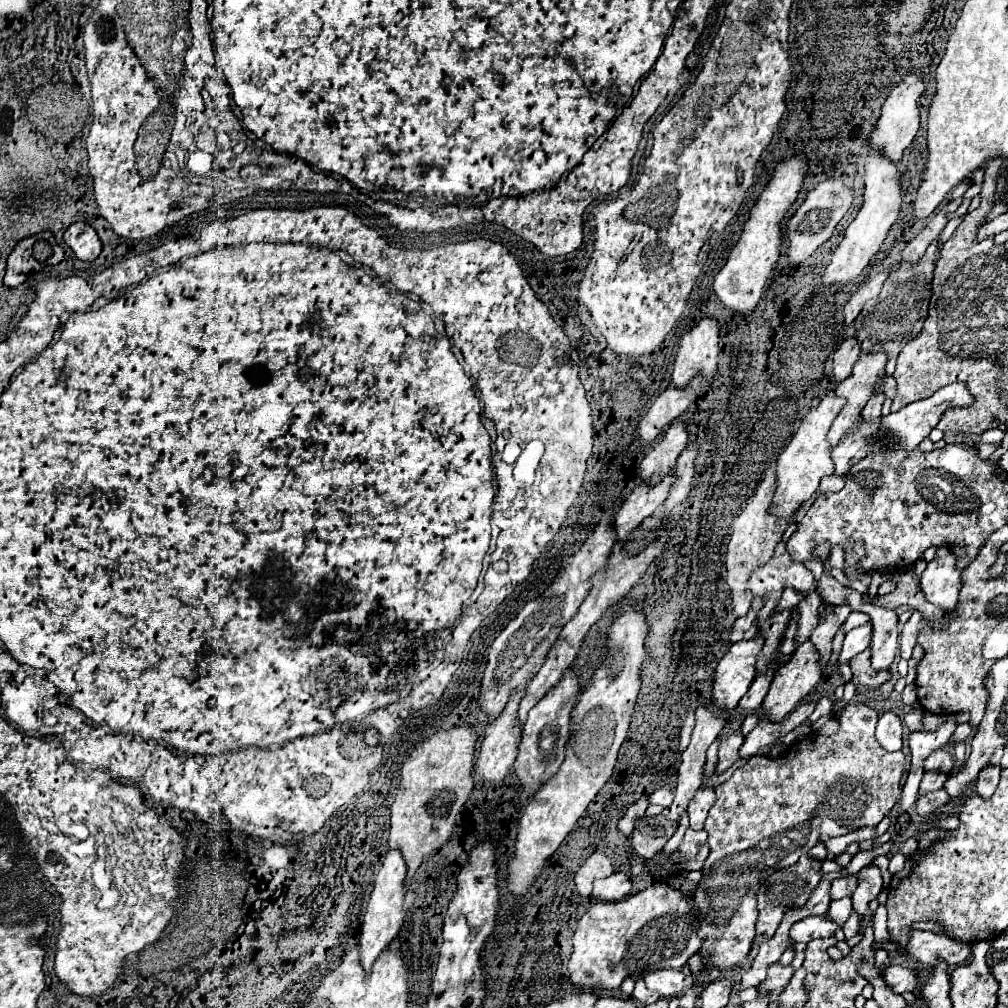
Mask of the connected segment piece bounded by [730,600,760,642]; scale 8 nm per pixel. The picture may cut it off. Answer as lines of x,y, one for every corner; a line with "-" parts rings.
754,600
750,612
734,622
734,628
730,632
730,642
750,640
756,636
756,612
760,612
760,600

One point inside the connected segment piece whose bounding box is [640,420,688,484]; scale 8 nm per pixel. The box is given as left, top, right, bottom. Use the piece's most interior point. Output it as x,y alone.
661,460

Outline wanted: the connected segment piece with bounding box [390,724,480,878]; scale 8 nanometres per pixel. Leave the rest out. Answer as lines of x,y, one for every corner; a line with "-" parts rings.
454,726
436,732
428,740
414,746
400,770
400,790
392,804
390,848
398,848
408,864
408,878
412,878
426,854
436,854
450,838
456,816
474,788
474,752
478,732
468,726

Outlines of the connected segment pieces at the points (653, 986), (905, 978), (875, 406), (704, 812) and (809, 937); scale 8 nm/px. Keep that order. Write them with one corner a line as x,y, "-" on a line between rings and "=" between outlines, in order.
656,970
656,972
648,972
642,980
646,982
646,986
650,990
660,992
664,998
672,998
672,996
682,994
684,984
686,984
684,982
686,976
680,970
=
888,966
884,970
884,978
888,982
888,986
902,994
902,992
914,992
918,988
918,978
916,978
916,972
912,972
910,968
904,968
904,966
=
874,394
868,404
864,406
862,410
862,418
864,420
874,420
874,418
880,418
882,416
882,402
884,402
884,394
=
702,788
702,790
696,792
696,796
688,804
688,816
690,816
690,828
692,830
702,830
704,828
704,820
706,820
714,802
716,802
714,790
=
808,916
790,928
790,938
794,942
812,942
816,938
834,936
836,928
838,928
836,922
830,922
822,916

